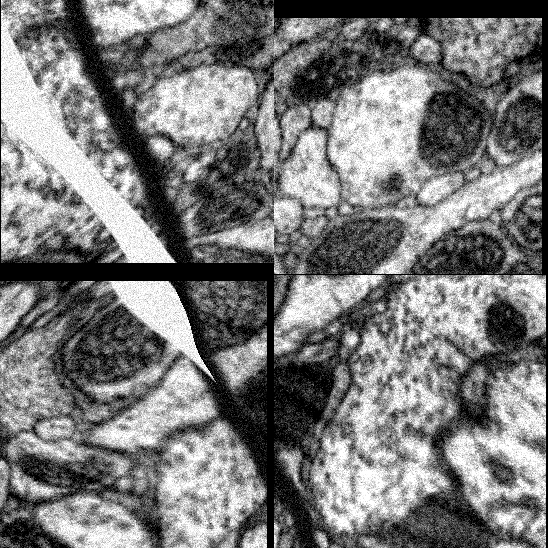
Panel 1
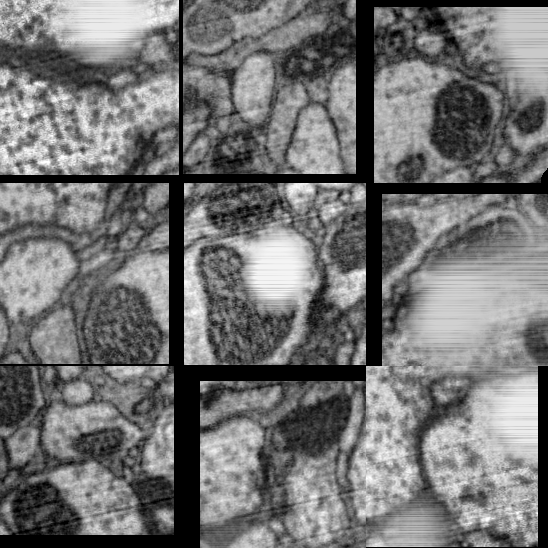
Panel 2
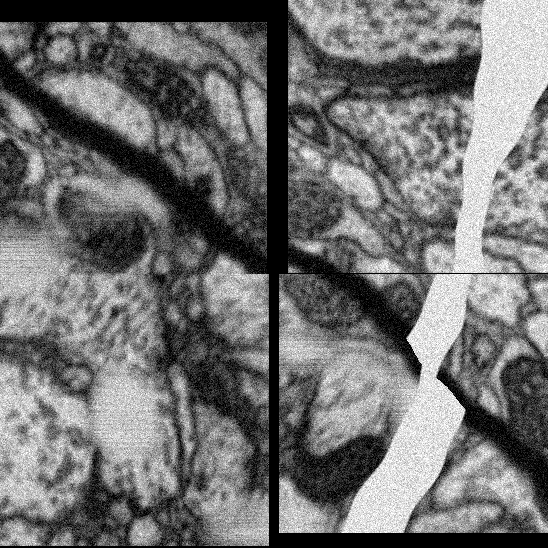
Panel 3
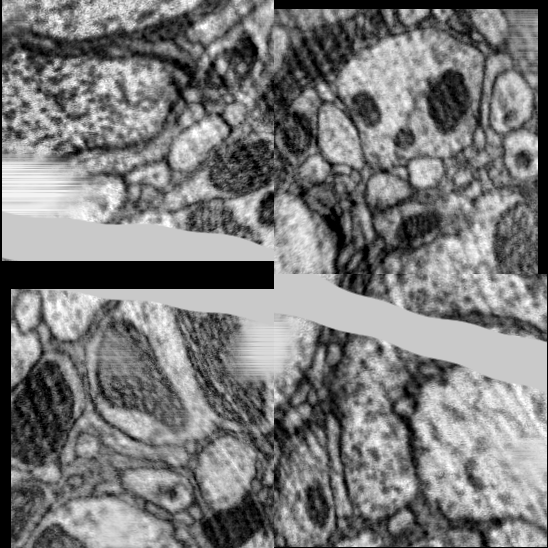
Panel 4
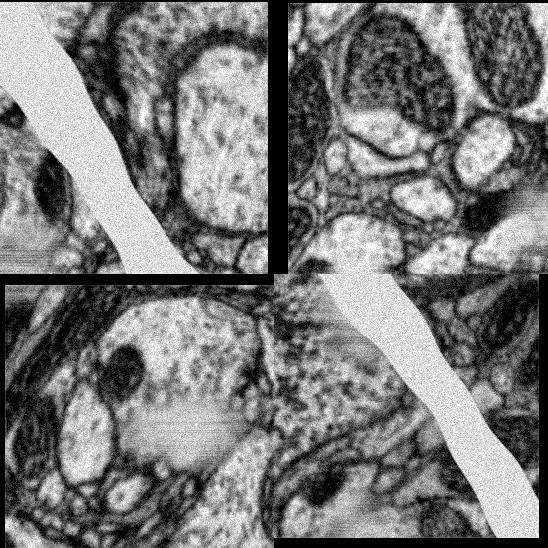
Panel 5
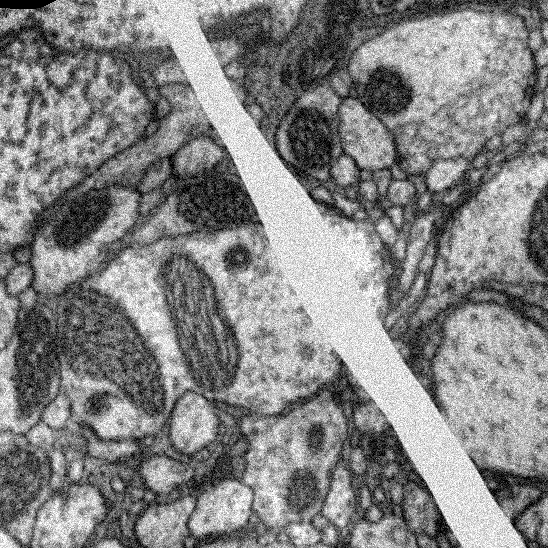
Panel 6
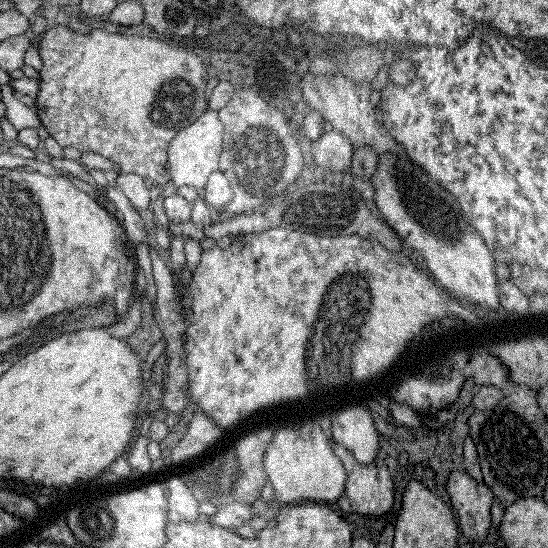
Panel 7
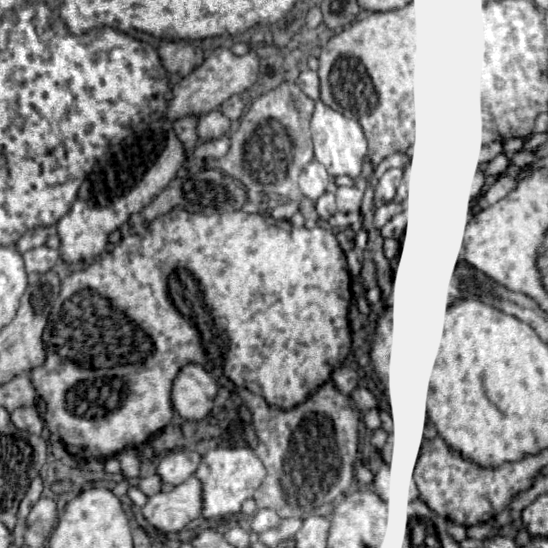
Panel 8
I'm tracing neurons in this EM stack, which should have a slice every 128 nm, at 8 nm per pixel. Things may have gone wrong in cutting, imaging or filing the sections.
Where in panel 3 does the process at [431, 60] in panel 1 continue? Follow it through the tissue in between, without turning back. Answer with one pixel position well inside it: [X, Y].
[61, 50]

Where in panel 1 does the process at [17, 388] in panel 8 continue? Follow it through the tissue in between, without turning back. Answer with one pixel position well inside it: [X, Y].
[59, 428]

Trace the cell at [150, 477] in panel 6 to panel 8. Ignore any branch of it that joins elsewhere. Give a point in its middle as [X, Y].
[180, 464]

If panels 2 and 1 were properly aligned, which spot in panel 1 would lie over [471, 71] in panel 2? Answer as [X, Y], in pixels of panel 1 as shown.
[475, 69]

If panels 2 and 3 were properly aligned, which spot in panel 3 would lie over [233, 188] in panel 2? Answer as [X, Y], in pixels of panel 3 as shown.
[304, 195]

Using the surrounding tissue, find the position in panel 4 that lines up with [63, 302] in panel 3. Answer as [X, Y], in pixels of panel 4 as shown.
[457, 300]

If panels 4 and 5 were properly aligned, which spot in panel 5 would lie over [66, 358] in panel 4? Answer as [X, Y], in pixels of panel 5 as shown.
[318, 71]

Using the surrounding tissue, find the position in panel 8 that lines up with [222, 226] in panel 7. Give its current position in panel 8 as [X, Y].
[308, 212]

